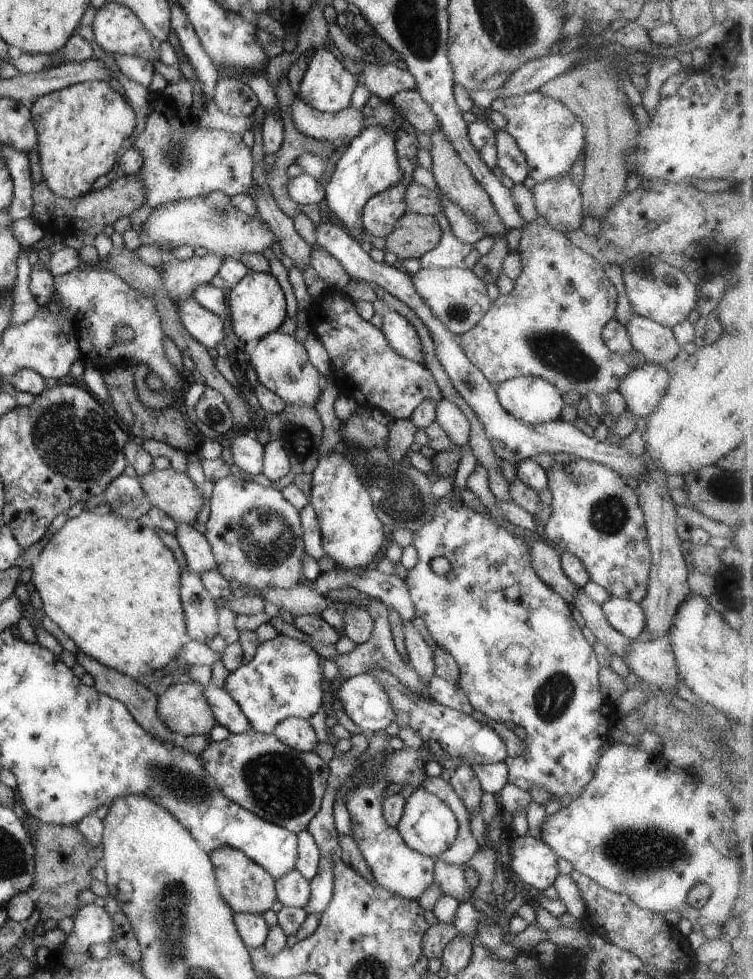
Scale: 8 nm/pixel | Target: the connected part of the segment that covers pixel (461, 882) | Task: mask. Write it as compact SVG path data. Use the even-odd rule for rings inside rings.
M435 857L434 860L433 883L441 888L443 894L465 900L461 902L473 902L474 891L468 888L462 866L443 861L442 857Z

